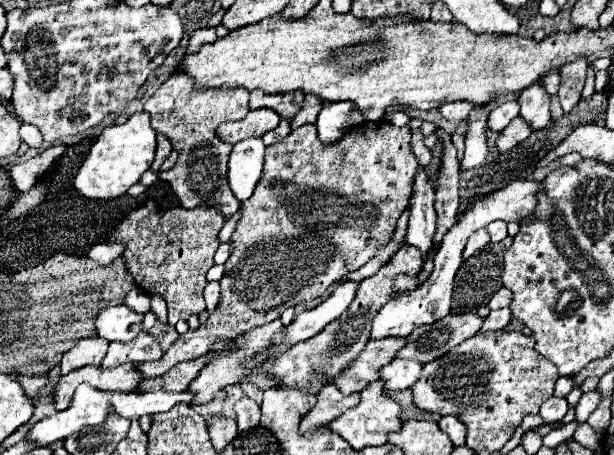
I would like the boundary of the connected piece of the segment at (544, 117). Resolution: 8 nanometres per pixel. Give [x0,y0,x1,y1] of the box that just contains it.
[518,86,552,130]

